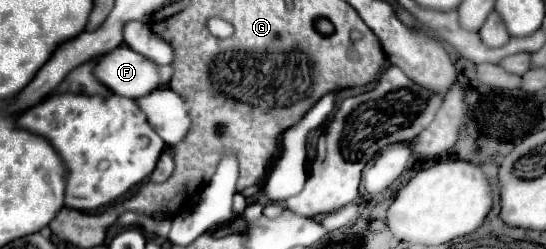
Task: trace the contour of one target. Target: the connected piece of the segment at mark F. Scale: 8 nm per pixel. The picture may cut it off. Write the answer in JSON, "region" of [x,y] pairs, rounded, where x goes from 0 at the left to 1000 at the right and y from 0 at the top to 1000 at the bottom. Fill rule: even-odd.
{"region":[[[218,185],[185,225],[174,305],[211,378],[233,394],[258,394],[295,345],[291,265],[236,185]]]}

